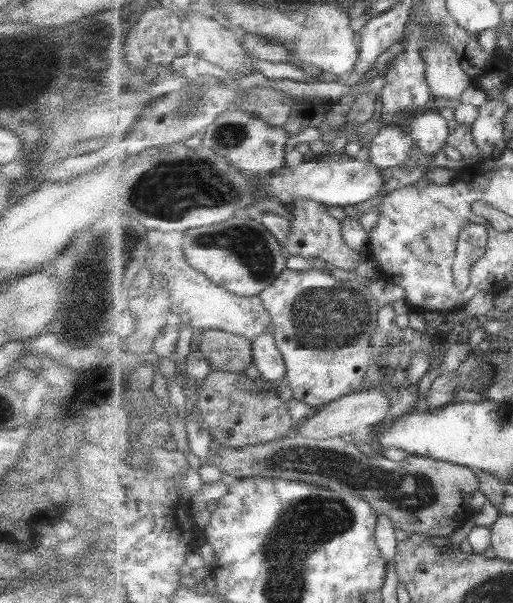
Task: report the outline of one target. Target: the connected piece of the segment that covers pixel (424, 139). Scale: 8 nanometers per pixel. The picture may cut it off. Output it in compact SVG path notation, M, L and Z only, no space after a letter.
M433 106L412 119L411 129L415 143L428 157L444 149L451 134L449 119Z

